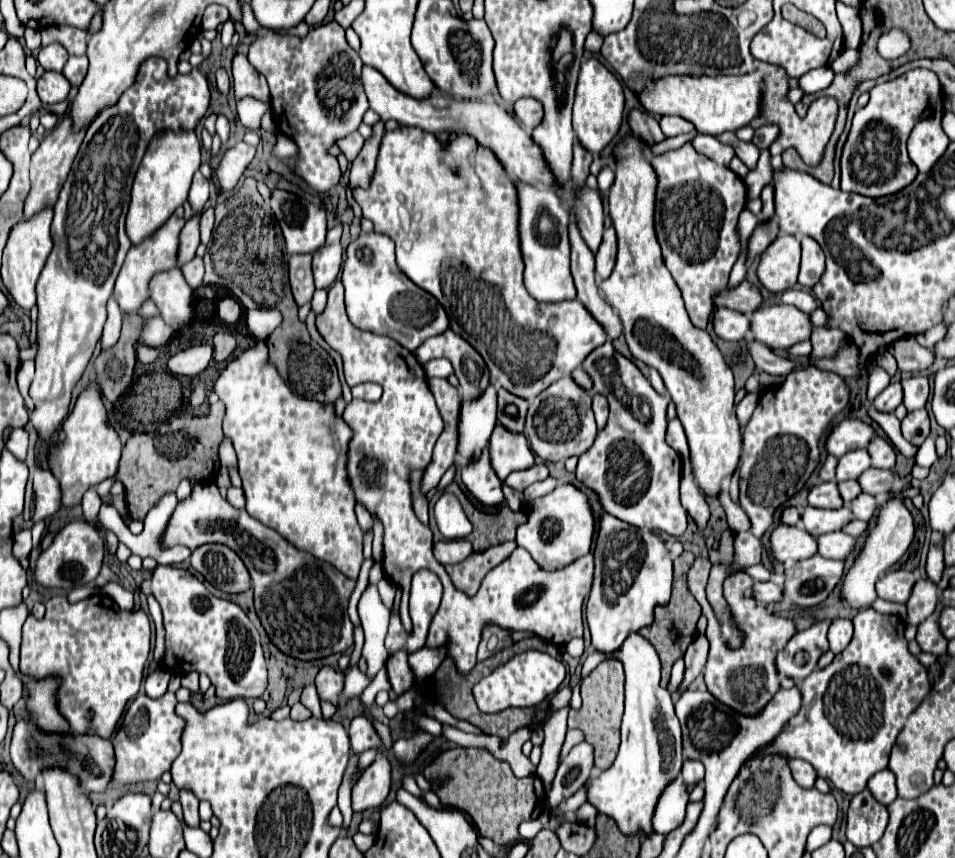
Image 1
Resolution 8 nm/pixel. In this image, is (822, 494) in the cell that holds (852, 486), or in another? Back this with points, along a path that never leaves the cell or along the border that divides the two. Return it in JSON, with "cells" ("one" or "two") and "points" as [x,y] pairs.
{"cells":"two","points":[[837,482],[838,492],[840,493],[842,500],[845,502],[845,505]]}

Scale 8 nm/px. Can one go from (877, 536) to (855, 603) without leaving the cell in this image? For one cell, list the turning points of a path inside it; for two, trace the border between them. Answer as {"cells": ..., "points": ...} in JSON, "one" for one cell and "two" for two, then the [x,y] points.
{"cells":"one","points":[[868,570]]}

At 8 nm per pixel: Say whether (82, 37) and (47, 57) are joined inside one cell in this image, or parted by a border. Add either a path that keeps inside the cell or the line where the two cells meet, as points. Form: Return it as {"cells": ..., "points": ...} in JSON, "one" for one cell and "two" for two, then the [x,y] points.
{"cells":"two","points":[[42,47],[49,46],[53,43],[61,44],[68,51],[69,57]]}

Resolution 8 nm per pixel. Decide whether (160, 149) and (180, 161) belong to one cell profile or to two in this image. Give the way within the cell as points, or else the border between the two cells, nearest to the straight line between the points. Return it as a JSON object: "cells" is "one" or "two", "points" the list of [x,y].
{"cells":"one","points":[[174,152]]}

